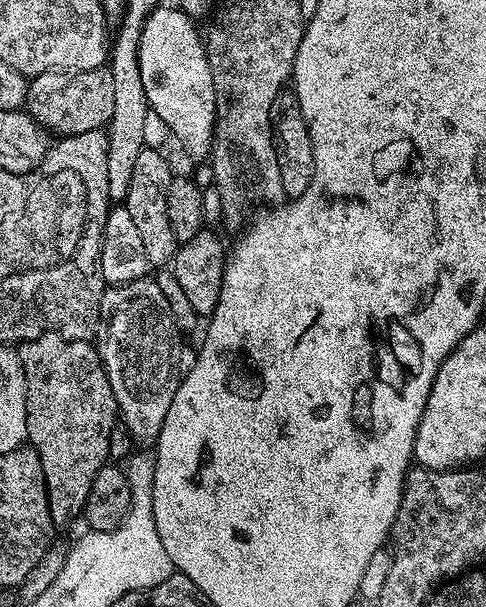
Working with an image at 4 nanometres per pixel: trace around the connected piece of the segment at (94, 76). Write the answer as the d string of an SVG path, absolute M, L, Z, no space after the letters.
M101 67L90 71L61 71L55 69L31 78L26 98L26 112L47 129L49 134L69 137L82 131L104 129L114 111L112 74Z

